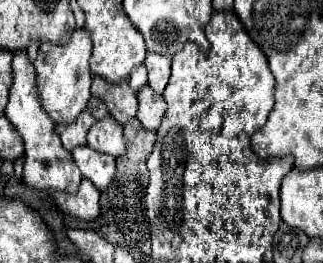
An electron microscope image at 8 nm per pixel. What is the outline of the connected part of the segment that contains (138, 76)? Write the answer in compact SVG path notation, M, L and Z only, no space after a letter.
M142 63L142 65L140 65L140 69L136 69L136 71L132 73L132 77L130 77L130 81L128 81L128 83L130 83L132 91L134 91L134 93L138 93L138 91L146 85L146 81L148 81L148 79L146 79L146 67L144 67L144 63Z

